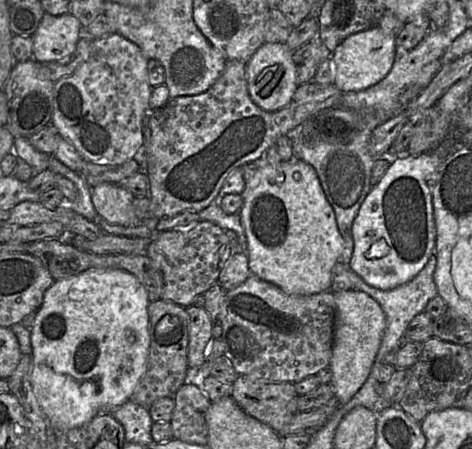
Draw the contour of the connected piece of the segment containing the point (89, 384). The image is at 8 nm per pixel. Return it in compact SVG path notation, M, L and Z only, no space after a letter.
M91 268L75 276L55 280L45 291L42 304L35 312L34 326L31 331L32 370L30 379L38 403L54 428L67 430L81 426L101 413L112 412L131 398L147 366L150 347L149 303L148 293L144 286L133 274L121 269Z

